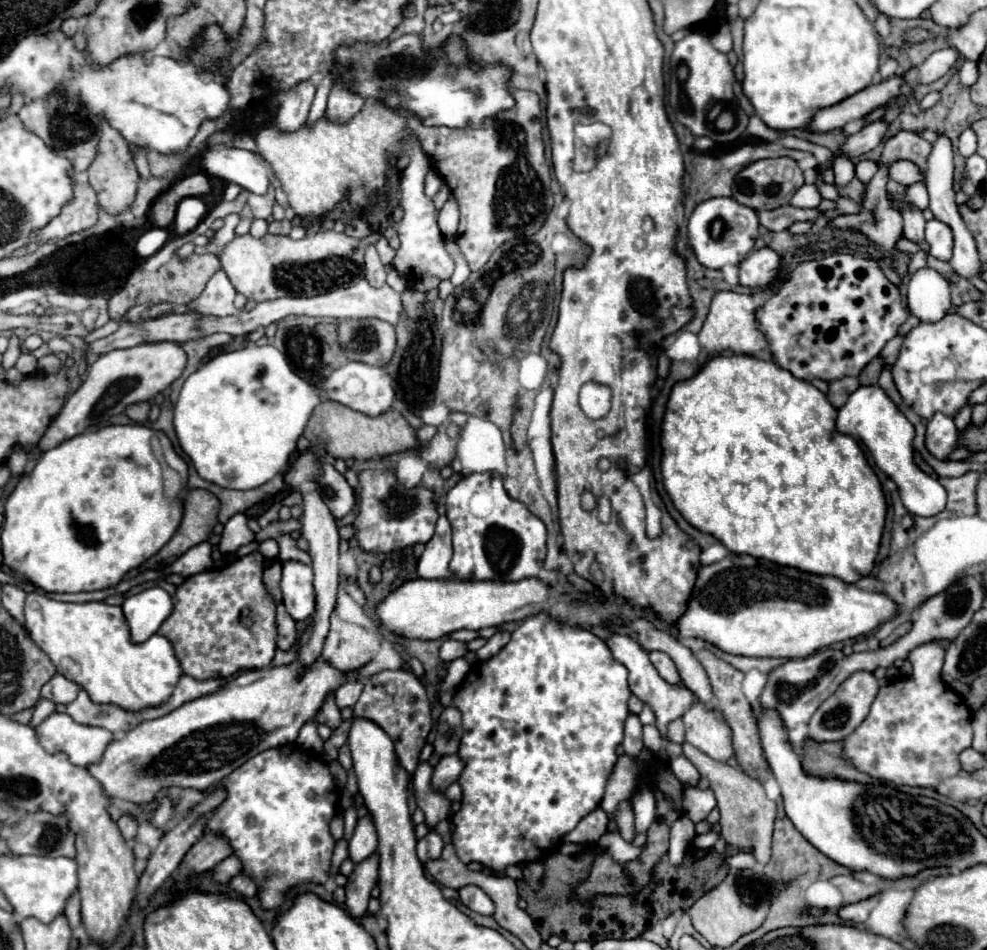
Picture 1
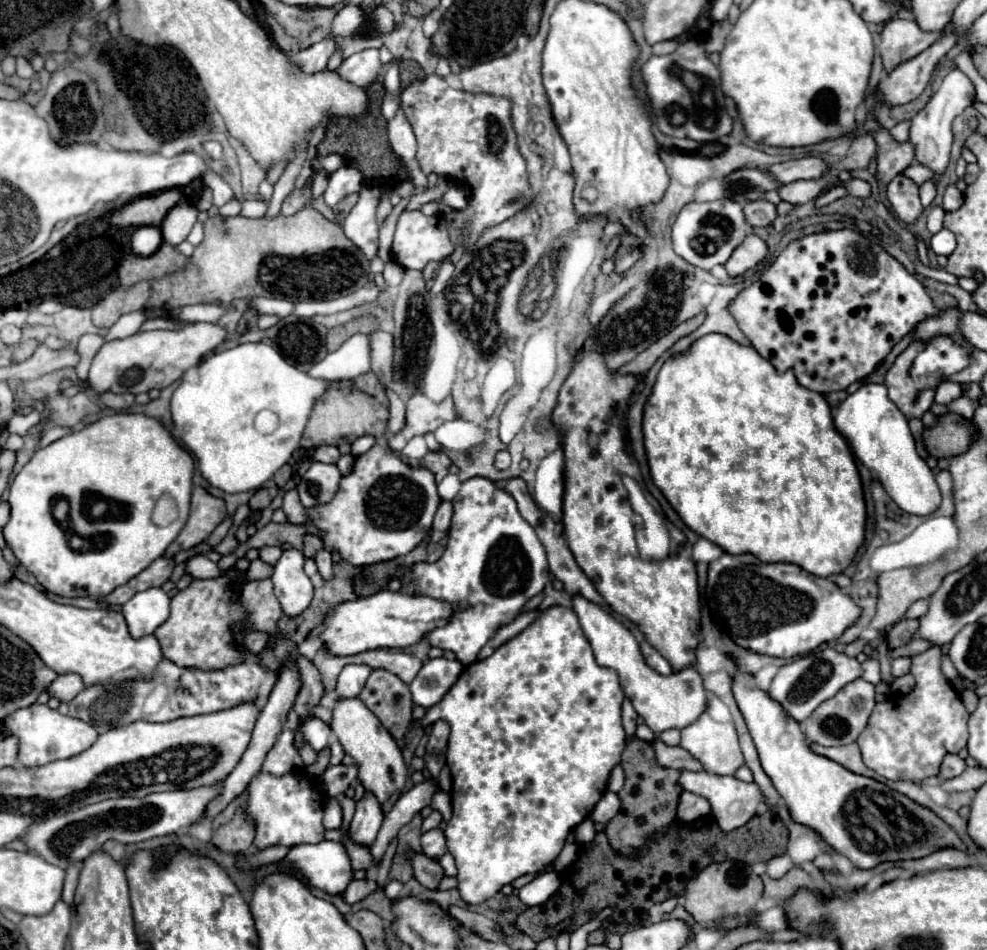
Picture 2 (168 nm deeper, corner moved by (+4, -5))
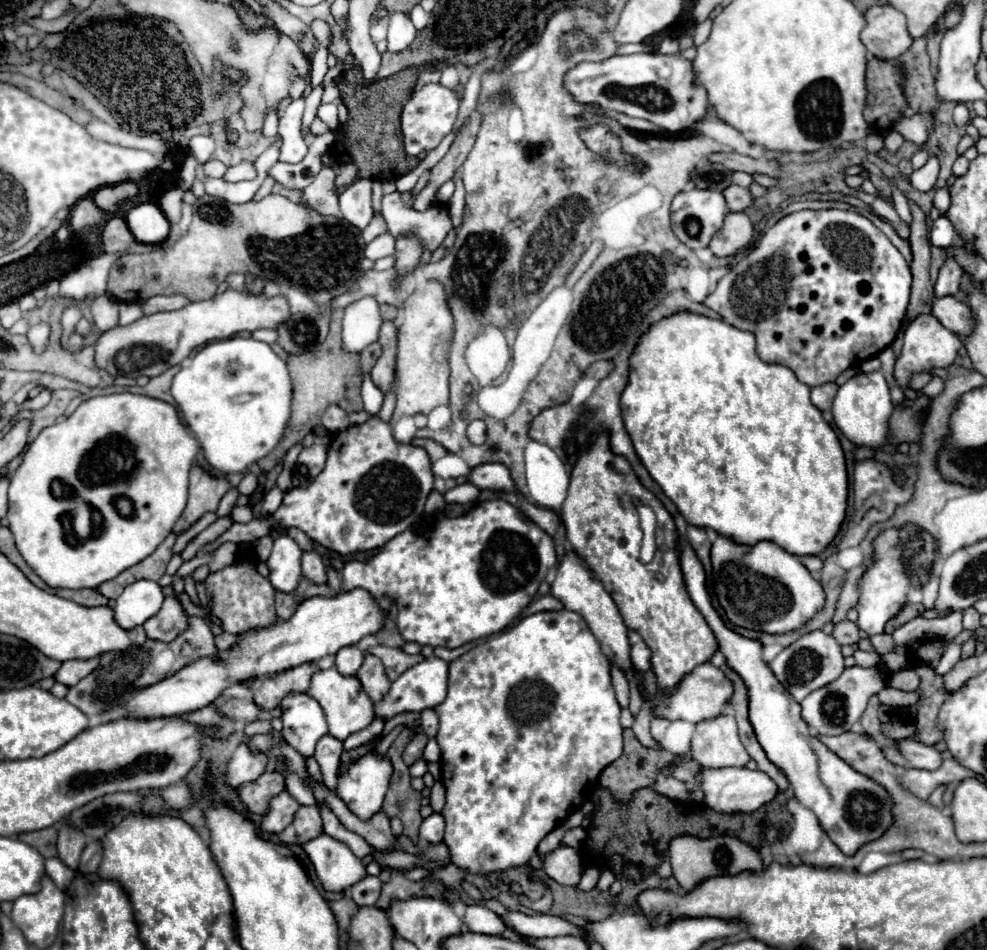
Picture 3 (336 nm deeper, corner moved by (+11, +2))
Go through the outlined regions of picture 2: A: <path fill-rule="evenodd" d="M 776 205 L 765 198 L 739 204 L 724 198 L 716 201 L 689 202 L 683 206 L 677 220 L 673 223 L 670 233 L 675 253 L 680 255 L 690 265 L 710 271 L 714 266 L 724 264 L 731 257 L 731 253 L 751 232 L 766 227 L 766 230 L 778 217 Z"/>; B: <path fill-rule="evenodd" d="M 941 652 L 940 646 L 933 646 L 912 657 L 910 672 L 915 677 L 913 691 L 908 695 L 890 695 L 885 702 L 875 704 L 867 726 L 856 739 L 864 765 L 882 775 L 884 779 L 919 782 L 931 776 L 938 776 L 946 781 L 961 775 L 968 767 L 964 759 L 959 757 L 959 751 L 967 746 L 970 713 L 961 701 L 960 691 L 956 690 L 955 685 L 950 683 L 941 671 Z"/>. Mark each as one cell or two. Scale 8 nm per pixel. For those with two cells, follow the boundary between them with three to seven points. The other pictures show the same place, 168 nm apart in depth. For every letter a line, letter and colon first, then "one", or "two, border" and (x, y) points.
A: two, border (742, 204), (744, 219), (755, 230)
B: two, border (958, 754), (948, 753), (940, 761), (938, 775)

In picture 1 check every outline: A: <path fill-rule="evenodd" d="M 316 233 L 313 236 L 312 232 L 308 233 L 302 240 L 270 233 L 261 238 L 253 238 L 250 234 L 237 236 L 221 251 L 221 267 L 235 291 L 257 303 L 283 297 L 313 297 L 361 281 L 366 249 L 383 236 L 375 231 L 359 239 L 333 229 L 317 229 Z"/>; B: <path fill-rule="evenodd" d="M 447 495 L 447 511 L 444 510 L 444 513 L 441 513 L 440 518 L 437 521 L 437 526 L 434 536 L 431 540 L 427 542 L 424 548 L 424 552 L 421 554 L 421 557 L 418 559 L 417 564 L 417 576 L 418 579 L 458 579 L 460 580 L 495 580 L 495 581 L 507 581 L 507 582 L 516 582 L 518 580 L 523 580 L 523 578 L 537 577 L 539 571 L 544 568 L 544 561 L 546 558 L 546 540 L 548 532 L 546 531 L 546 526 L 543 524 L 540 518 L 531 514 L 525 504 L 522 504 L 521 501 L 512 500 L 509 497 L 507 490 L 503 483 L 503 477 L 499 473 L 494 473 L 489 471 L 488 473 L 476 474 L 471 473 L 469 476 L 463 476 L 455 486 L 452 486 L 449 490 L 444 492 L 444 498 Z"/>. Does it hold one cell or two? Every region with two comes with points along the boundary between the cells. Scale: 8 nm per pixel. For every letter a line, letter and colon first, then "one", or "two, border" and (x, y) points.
A: one
B: two, border (444, 512), (451, 529), (452, 556), (448, 565), (453, 573), (453, 577)

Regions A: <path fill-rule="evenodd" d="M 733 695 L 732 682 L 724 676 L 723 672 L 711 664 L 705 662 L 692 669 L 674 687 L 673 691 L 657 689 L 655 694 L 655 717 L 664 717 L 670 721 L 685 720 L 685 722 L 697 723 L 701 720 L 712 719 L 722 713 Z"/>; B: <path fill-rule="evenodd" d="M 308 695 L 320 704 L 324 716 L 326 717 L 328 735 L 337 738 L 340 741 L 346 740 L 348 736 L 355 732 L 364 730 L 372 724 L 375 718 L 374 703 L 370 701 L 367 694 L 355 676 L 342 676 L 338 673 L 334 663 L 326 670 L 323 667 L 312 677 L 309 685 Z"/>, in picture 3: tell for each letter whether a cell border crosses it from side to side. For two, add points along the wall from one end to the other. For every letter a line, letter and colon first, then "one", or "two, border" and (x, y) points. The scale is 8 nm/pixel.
A: one
B: one

